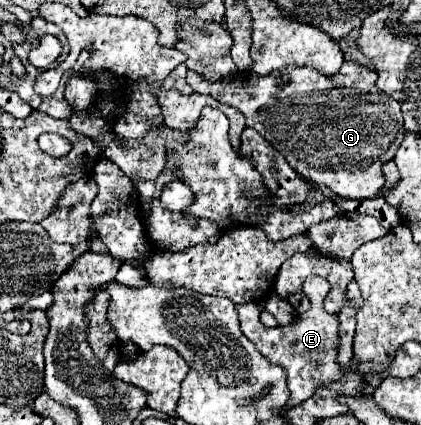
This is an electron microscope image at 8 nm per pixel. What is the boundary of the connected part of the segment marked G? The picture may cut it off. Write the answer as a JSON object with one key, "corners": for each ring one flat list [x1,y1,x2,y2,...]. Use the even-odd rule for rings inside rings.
{"corners":[[344,62,340,72,336,72,334,76,322,76,312,68,280,68,270,72,268,76,256,78,252,72,244,70,216,82,208,82,192,70,188,70,186,74,186,82,194,92,208,94,218,102,240,110,246,118,246,126,254,128,272,148,276,148,300,176,304,176,308,182,332,190,332,194,340,198,352,200,376,196,376,192,384,184,382,164,394,158,398,144,404,140,404,120,400,104,384,92,378,92,376,78,378,76,374,70,356,62]]}

